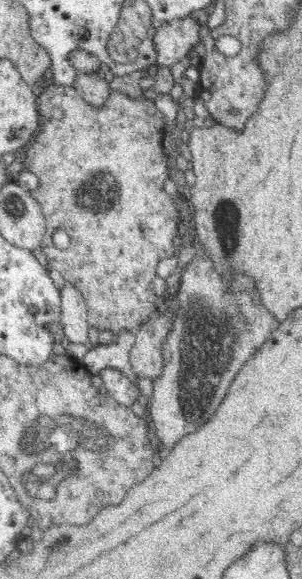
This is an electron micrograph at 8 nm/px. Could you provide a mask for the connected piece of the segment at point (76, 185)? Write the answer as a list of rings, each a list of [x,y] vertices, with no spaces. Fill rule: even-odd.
[[[59,86],[59,87],[47,87],[47,88],[41,88],[39,91],[37,91],[37,100],[38,100],[38,111],[39,111],[39,117],[41,118],[40,124],[39,124],[39,129],[34,133],[34,137],[32,142],[26,147],[28,151],[26,151],[26,159],[28,159],[28,163],[23,163],[23,169],[29,172],[34,173],[36,177],[39,180],[39,185],[38,188],[34,191],[31,191],[27,189],[31,193],[31,197],[34,197],[35,201],[38,201],[40,203],[40,206],[43,208],[44,212],[44,217],[45,217],[45,237],[43,238],[42,244],[41,244],[41,250],[46,254],[46,259],[50,259],[50,269],[52,268],[57,268],[61,275],[64,276],[66,281],[70,284],[76,284],[80,285],[80,292],[82,292],[82,295],[84,296],[84,301],[86,302],[86,306],[88,309],[88,317],[89,317],[89,324],[93,325],[96,327],[99,331],[101,330],[108,330],[112,331],[112,333],[115,335],[115,337],[118,336],[118,333],[122,331],[122,329],[129,329],[132,333],[136,333],[138,331],[138,328],[140,327],[140,324],[144,321],[147,321],[148,319],[151,319],[155,316],[155,309],[158,305],[159,302],[159,294],[160,294],[160,289],[159,287],[159,281],[158,281],[158,276],[156,275],[156,265],[158,265],[158,262],[161,259],[164,259],[166,257],[171,257],[173,255],[174,251],[174,246],[176,246],[177,242],[179,241],[179,235],[181,232],[178,229],[178,221],[180,217],[179,213],[179,205],[176,205],[176,199],[180,199],[180,197],[173,197],[170,199],[168,197],[168,193],[164,191],[164,183],[166,183],[166,179],[168,179],[168,173],[170,172],[169,170],[169,165],[167,161],[167,156],[166,154],[162,153],[162,135],[165,133],[166,129],[166,120],[164,120],[164,115],[156,108],[156,105],[154,102],[150,101],[150,99],[147,99],[144,94],[140,95],[137,98],[130,98],[129,96],[125,96],[121,94],[120,92],[112,92],[106,103],[102,105],[101,107],[99,105],[93,105],[92,103],[86,102],[82,96],[78,95],[76,88],[72,86]],[[56,231],[65,231],[66,235],[70,236],[70,245],[66,247],[65,250],[59,250],[58,248],[55,247],[53,243],[53,234]]]

